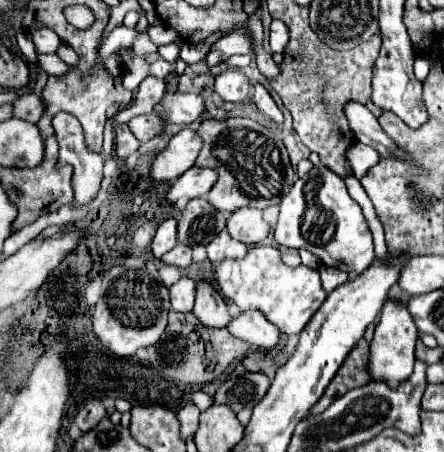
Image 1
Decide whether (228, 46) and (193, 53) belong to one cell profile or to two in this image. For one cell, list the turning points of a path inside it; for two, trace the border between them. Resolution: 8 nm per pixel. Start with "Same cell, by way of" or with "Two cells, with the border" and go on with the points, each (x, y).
Two cells, with the border (205, 60), (206, 56), (209, 54), (210, 48), (213, 47), (215, 43), (217, 43), (217, 39), (220, 38), (222, 34)

